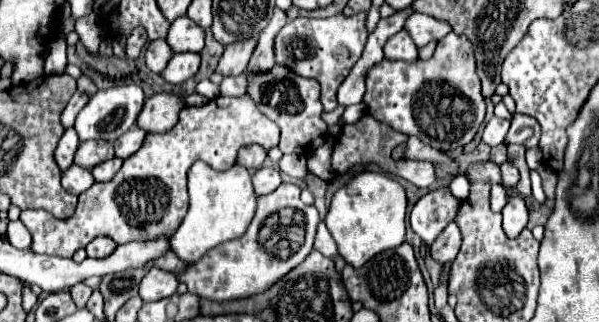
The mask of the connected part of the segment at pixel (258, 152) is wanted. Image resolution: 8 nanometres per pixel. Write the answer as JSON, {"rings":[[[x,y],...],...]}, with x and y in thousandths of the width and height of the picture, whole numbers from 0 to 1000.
{"rings":[[[416,450],[416,457],[402,457],[399,481],[396,481],[396,506],[402,506],[412,525],[432,525],[439,519],[446,475],[436,450]]]}

